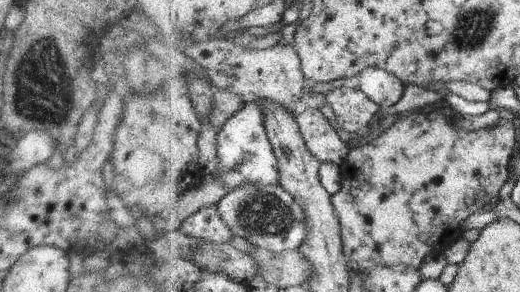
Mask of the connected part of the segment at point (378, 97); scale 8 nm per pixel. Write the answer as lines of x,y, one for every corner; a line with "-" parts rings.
378,67
364,69
355,82
361,90
383,109
392,107
402,101
408,86
398,75

